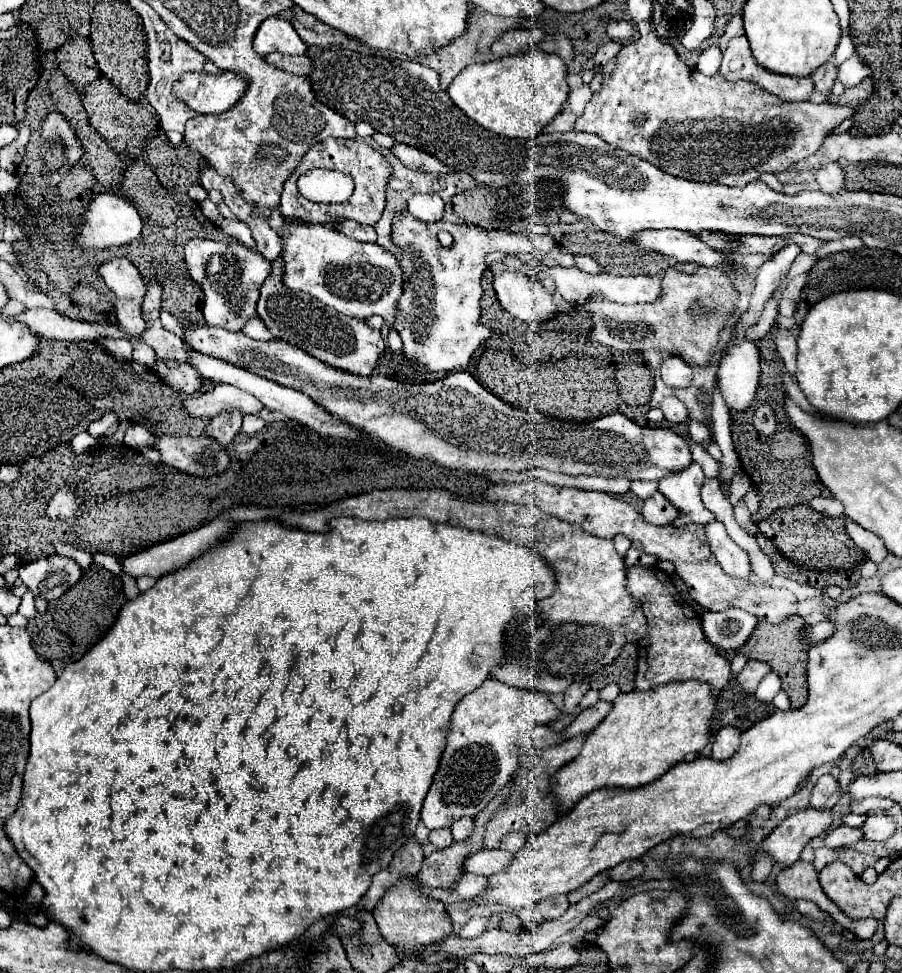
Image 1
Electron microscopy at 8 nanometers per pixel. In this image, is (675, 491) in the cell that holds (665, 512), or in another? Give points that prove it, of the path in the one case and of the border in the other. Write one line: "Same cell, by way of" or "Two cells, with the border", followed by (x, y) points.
Two cells, with the border (658, 492), (662, 493), (662, 495), (665, 495), (666, 499), (668, 499), (670, 503), (673, 503), (681, 511), (681, 517), (675, 522), (675, 526)

